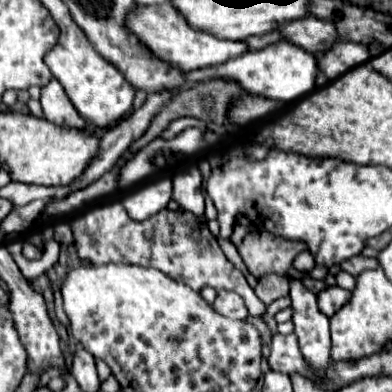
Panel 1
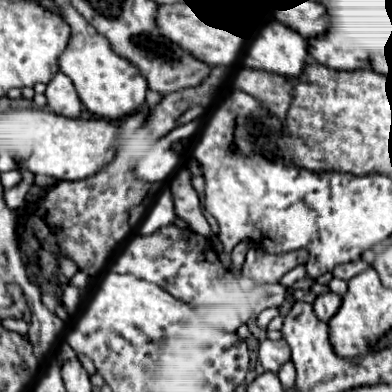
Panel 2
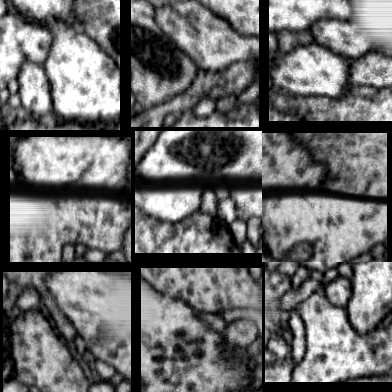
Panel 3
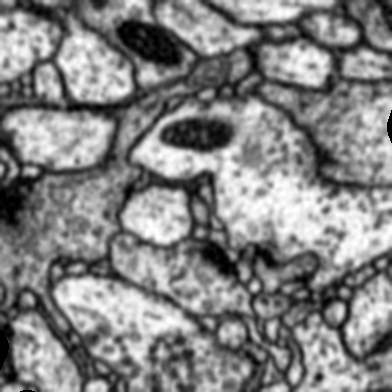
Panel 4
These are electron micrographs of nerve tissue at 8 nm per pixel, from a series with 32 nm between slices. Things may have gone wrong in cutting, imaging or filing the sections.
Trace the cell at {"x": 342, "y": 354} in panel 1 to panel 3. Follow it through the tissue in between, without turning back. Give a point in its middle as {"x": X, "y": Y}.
{"x": 380, "y": 284}

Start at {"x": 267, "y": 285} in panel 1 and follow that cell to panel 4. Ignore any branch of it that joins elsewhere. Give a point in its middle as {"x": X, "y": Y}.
{"x": 267, "y": 306}

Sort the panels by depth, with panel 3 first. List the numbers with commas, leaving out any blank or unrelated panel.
3, 4, 2, 1

